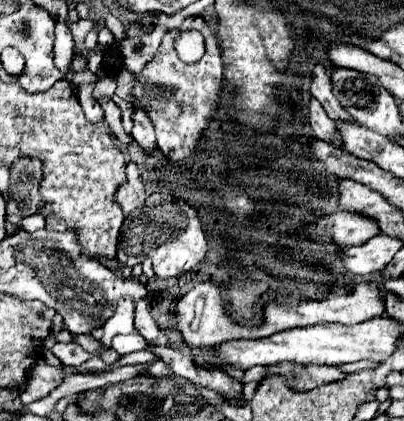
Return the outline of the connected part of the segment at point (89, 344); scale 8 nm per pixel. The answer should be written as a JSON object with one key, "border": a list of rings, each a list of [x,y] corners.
{"border":[[[74,334],[74,340],[84,348],[84,350],[88,350],[88,352],[98,352],[98,354],[102,354],[102,348],[100,348],[100,342],[98,340],[94,340],[92,338],[92,334]]]}

